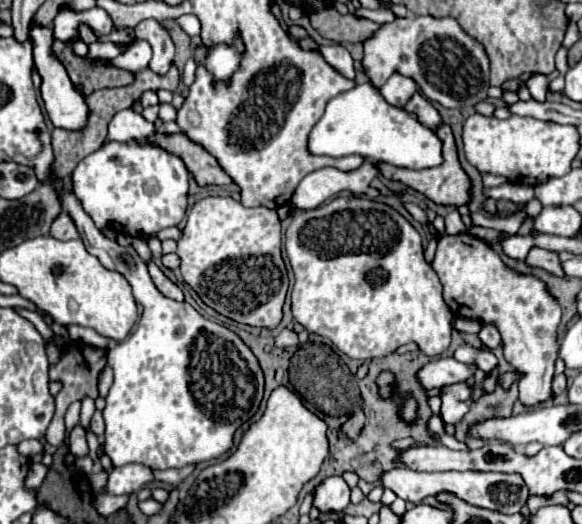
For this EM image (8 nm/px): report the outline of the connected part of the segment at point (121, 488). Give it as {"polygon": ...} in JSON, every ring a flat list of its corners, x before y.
{"polygon":[[139,463,115,467,115,471,109,473,107,493,111,493,111,495,129,495,133,491,139,491,143,485,151,483,153,479,155,479,153,471,145,465,139,465]]}

